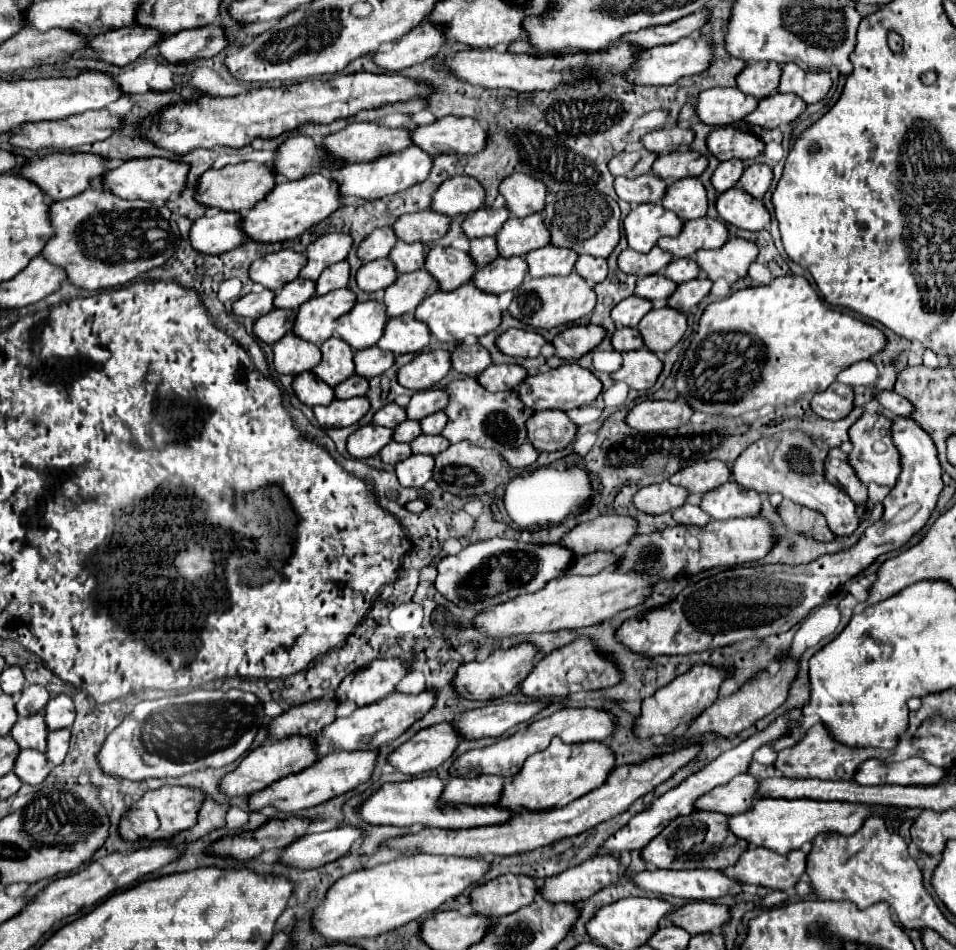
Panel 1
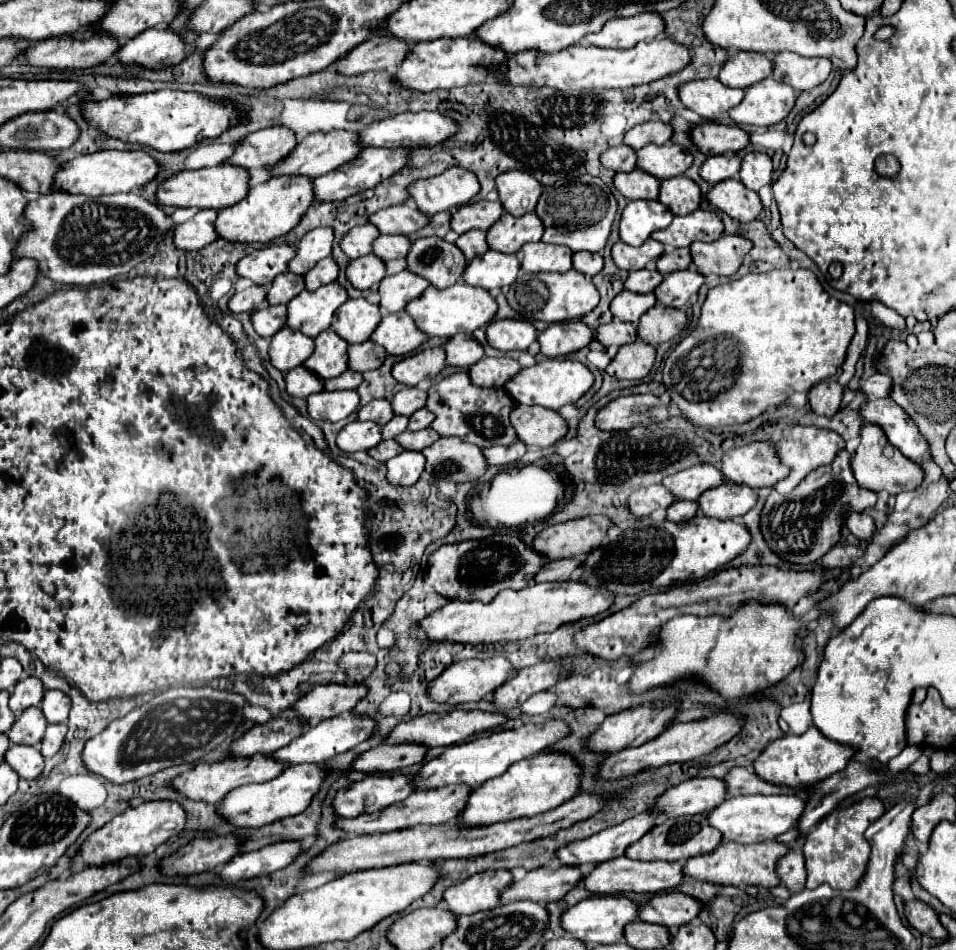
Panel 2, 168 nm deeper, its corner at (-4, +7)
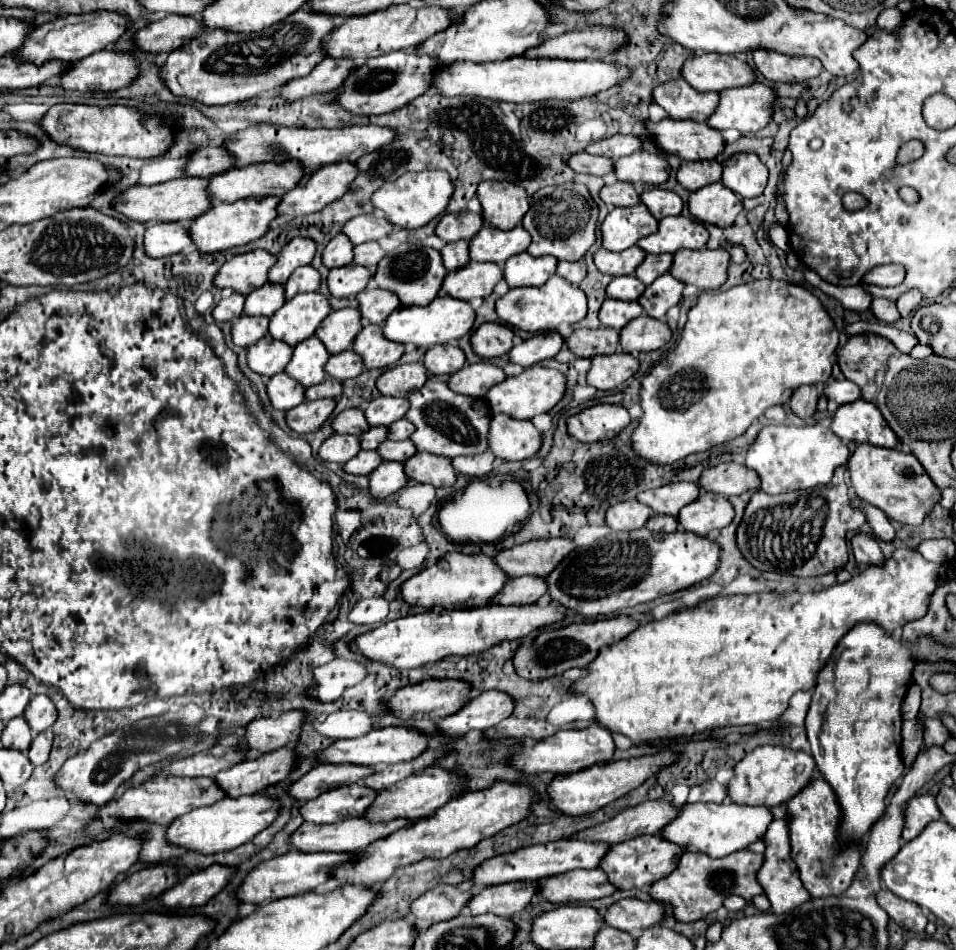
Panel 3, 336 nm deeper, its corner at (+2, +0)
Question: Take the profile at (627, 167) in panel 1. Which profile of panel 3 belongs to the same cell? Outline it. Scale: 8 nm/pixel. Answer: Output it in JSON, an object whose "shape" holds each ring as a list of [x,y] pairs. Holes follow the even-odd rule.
{"shape":[[[577,153],[567,159],[567,165],[577,173],[589,173],[589,175],[607,175],[613,173],[613,161],[605,159],[601,155],[589,155],[589,153]]]}

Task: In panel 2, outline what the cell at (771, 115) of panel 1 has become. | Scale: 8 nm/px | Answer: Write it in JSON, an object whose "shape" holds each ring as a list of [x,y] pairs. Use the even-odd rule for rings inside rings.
{"shape":[[[767,78],[749,86],[745,98],[729,110],[729,116],[739,126],[773,126],[791,112],[795,98],[797,92],[791,86]]]}

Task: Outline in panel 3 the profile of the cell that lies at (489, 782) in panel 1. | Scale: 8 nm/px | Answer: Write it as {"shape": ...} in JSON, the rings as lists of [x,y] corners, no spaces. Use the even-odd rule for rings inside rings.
{"shape":[[[345,819],[331,825],[315,825],[315,823],[303,823],[291,837],[291,847],[299,851],[361,851],[369,847],[369,843],[375,843],[377,839],[385,839],[385,835],[391,835],[393,831],[413,825],[417,819],[393,819],[393,821],[371,821],[371,819]]]}

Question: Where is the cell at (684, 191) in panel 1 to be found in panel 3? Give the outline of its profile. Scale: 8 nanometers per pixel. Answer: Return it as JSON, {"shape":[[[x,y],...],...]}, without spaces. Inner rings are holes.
{"shape":[[[653,187],[645,193],[641,193],[641,201],[647,205],[647,209],[651,211],[651,215],[661,221],[663,217],[669,215],[679,215],[683,211],[683,201],[677,193],[661,189],[661,187]]]}

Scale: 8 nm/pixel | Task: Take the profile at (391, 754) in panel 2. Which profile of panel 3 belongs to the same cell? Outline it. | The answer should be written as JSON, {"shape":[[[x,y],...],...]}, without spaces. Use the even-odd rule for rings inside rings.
{"shape":[[[351,763],[315,765],[307,775],[303,775],[297,783],[293,783],[289,791],[295,799],[309,801],[325,791],[331,791],[333,787],[361,783],[363,779],[367,779],[373,773],[375,773],[373,767],[359,767],[359,765],[351,765]]]}

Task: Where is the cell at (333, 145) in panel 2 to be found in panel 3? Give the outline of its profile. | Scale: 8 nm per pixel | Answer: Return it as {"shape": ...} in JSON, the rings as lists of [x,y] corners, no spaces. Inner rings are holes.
{"shape":[[[289,161],[289,163],[251,163],[251,165],[245,165],[245,167],[231,169],[231,171],[225,171],[221,175],[215,175],[209,181],[209,191],[211,191],[213,201],[225,201],[225,203],[233,203],[237,199],[247,199],[247,197],[259,197],[259,195],[279,195],[279,197],[283,197],[287,191],[297,187],[297,183],[301,183],[303,173],[305,173],[305,167],[301,167],[301,163],[297,163],[297,161]]]}

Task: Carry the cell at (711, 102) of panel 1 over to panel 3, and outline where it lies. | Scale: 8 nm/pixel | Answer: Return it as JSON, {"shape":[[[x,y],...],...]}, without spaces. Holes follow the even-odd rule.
{"shape":[[[685,79],[667,81],[655,87],[653,99],[669,113],[669,117],[691,119],[697,123],[705,123],[719,103],[717,93],[699,93],[697,89],[689,87]]]}

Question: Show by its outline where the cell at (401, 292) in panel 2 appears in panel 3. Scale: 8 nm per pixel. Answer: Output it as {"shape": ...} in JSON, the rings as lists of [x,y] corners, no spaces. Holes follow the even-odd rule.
{"shape":[[[365,289],[357,295],[357,299],[363,319],[377,325],[385,323],[385,319],[401,305],[401,301],[397,299],[397,295],[393,295],[393,291],[389,293],[381,289]]]}

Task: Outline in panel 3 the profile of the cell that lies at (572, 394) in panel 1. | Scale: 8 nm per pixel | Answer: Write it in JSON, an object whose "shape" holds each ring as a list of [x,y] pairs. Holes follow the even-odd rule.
{"shape":[[[533,365],[523,369],[521,375],[515,377],[507,377],[505,381],[497,383],[489,393],[487,393],[487,403],[489,409],[493,413],[505,413],[509,417],[515,419],[533,419],[539,413],[547,413],[551,411],[565,395],[565,375],[555,371],[555,369],[547,369],[541,365]]]}

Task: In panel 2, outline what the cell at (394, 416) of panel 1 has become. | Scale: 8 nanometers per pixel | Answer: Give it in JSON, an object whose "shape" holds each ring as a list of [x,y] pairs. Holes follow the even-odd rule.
{"shape":[[[371,400],[369,404],[359,408],[357,416],[359,416],[359,420],[371,420],[371,422],[377,422],[383,426],[393,418],[393,412],[391,412],[391,406],[387,400]]]}

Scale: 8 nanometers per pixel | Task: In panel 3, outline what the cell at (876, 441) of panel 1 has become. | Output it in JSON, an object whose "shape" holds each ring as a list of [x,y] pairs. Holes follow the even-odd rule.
{"shape":[[[859,443],[849,459],[849,475],[851,487],[855,489],[857,497],[879,507],[893,521],[919,525],[935,505],[933,493],[937,491],[937,487],[925,473],[923,465],[915,459],[915,455],[897,449],[883,449],[869,443]]]}

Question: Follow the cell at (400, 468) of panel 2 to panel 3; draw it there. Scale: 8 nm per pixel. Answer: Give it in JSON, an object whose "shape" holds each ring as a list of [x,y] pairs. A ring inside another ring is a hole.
{"shape":[[[383,461],[371,475],[371,493],[375,499],[387,499],[389,495],[395,495],[407,485],[407,475],[403,463],[393,463],[393,461]]]}

